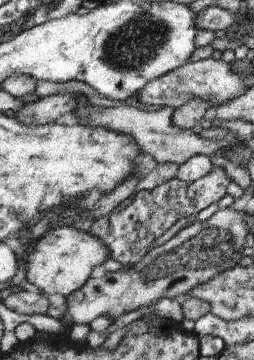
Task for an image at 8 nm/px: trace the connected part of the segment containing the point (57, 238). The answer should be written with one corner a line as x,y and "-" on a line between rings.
55,227
43,233
33,249
25,253
23,261
27,267
27,281
47,296
60,293
67,298
81,289
95,267
103,265
110,257
111,253
107,245
103,245
103,239
95,237
93,233
74,227

